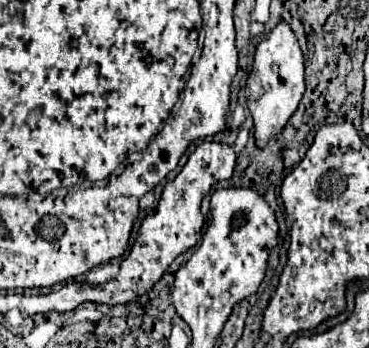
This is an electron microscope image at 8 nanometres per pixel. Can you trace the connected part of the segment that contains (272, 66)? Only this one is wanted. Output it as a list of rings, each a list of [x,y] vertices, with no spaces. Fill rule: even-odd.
[[[278,23],[274,31],[258,43],[254,55],[254,67],[248,75],[246,97],[248,109],[254,119],[254,137],[256,145],[262,149],[266,143],[284,129],[286,121],[296,111],[304,95],[304,57],[298,45],[298,39],[288,23]]]

